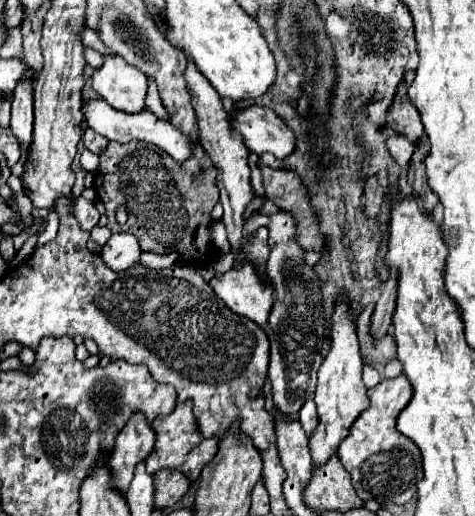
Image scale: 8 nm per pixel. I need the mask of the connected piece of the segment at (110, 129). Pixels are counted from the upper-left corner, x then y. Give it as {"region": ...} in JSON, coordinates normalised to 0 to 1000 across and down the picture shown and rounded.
{"region":[[[189,194],[177,202],[177,236],[185,240],[185,248],[194,248],[198,256],[206,256],[211,264],[219,264],[223,271],[240,271],[240,275],[274,275],[274,271],[303,271],[312,279],[333,283],[337,291],[345,291],[349,298],[358,298],[371,314],[387,314],[404,302],[408,283],[417,279],[408,267],[396,267],[396,260],[387,260],[379,248],[362,244],[358,233],[341,233],[333,225],[324,225],[316,213],[299,213],[291,221],[269,221],[269,217],[253,217],[240,213],[227,198],[219,194]]]}

